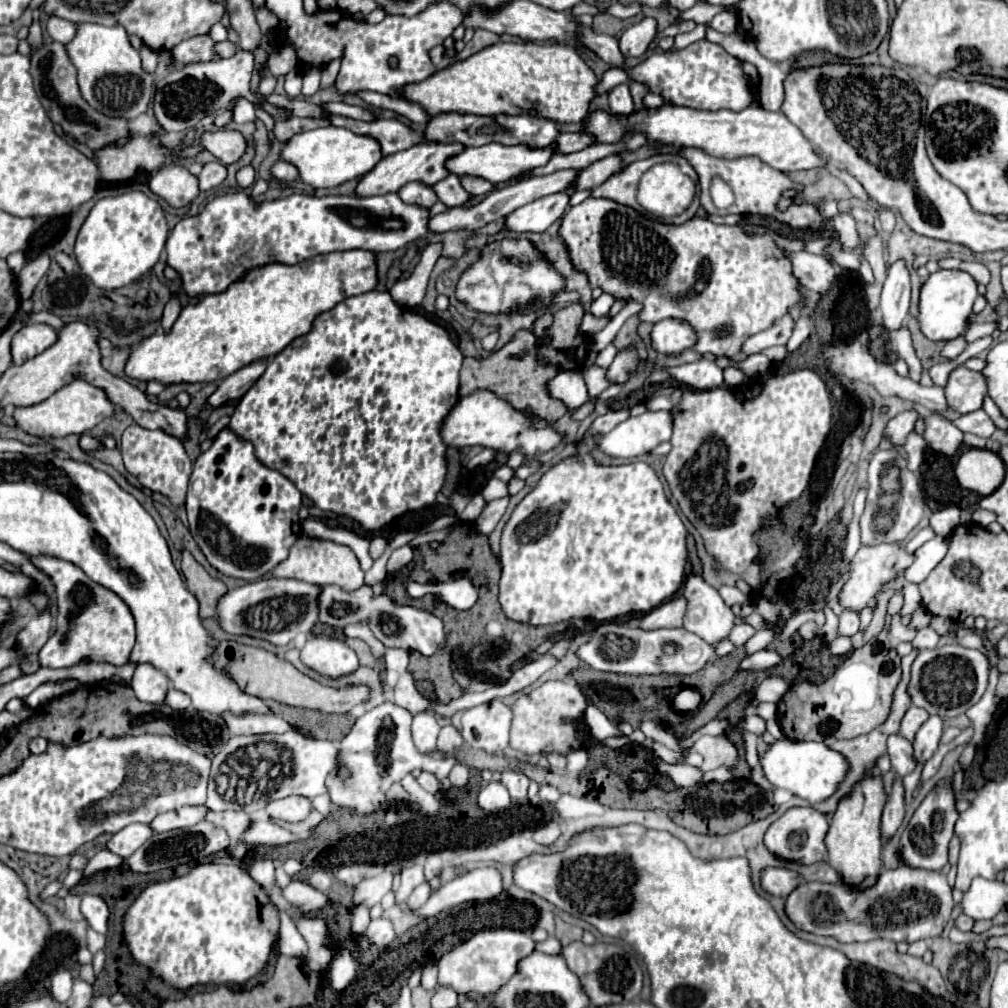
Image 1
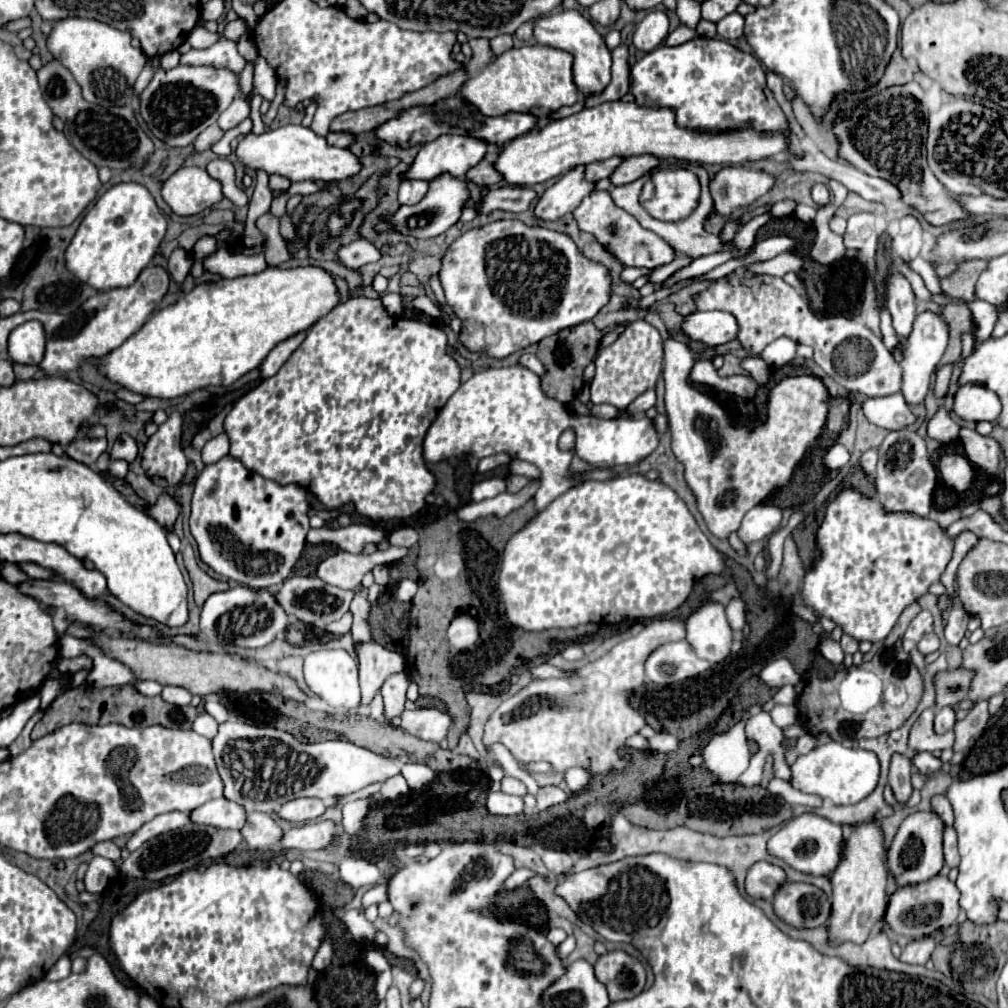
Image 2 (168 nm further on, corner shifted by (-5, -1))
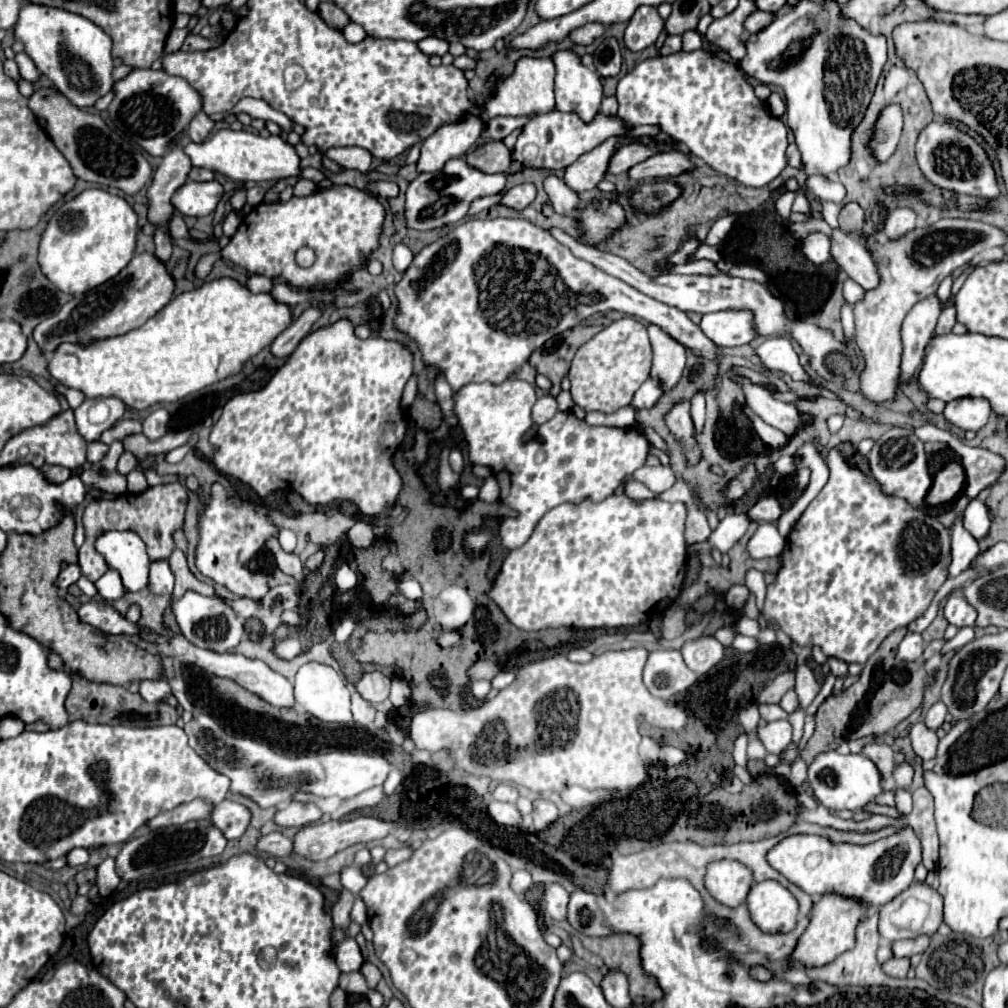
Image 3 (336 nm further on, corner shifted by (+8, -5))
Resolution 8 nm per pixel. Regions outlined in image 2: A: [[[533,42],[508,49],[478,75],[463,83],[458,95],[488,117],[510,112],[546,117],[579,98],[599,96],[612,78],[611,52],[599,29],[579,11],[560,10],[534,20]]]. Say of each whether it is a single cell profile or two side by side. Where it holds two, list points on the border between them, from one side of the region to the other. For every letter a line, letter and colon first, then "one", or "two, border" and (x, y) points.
A: two, border (533, 42), (555, 46), (570, 54), (573, 60), (572, 81), (581, 96)

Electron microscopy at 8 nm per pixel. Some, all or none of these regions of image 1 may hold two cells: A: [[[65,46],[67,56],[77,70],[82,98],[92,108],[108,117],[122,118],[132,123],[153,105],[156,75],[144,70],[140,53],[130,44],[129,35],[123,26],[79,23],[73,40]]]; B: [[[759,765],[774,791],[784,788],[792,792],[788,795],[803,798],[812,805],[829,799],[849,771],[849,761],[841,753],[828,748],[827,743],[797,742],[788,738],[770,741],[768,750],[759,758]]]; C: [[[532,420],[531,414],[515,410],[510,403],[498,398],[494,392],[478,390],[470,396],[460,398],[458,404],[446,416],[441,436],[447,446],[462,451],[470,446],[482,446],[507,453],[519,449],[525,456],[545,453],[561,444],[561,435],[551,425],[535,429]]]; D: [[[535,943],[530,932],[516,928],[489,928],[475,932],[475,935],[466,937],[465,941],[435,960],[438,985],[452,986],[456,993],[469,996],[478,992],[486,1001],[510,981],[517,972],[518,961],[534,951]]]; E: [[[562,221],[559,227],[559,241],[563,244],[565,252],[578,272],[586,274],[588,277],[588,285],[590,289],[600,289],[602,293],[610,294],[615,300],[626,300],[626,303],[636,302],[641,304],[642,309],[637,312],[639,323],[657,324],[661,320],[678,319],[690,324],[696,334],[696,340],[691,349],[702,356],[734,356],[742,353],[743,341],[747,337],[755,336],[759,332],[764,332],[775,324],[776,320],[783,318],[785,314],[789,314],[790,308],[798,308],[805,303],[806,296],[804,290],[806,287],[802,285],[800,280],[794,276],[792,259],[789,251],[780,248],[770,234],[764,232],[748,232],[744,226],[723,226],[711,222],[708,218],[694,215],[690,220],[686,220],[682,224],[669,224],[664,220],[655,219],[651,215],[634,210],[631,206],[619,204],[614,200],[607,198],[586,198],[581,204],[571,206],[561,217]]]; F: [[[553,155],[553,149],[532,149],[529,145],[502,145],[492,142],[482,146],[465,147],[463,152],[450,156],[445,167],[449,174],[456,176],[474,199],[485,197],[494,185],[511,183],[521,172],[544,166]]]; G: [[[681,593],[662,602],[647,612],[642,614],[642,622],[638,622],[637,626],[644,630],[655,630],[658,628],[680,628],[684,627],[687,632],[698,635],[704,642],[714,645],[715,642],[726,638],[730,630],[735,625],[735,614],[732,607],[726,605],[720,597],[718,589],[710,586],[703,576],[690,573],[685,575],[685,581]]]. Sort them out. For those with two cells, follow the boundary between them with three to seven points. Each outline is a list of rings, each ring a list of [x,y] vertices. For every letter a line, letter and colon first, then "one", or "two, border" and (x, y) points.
A: one
B: one
C: one
D: one
E: one
F: two, border (458, 178), (462, 175), (472, 175), (487, 179), (493, 185)
G: two, border (681, 593), (686, 600), (685, 613), (682, 619), (683, 626)

